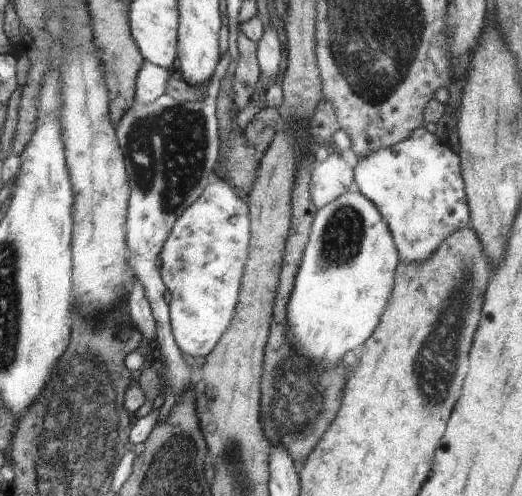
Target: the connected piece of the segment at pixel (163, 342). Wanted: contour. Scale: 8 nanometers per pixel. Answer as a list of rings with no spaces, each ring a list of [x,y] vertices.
[[[228,49],[223,56],[215,66],[202,101],[178,101],[169,93],[163,93],[155,102],[147,104],[134,98],[114,126],[131,187],[126,220],[128,264],[149,301],[156,324],[155,354],[159,363],[165,366],[166,385],[171,388],[177,403],[192,388],[195,380],[191,367],[173,338],[170,310],[163,297],[167,289],[160,275],[157,258],[175,221],[201,196],[215,175],[220,156],[216,100],[221,90],[221,80],[232,61]]]

